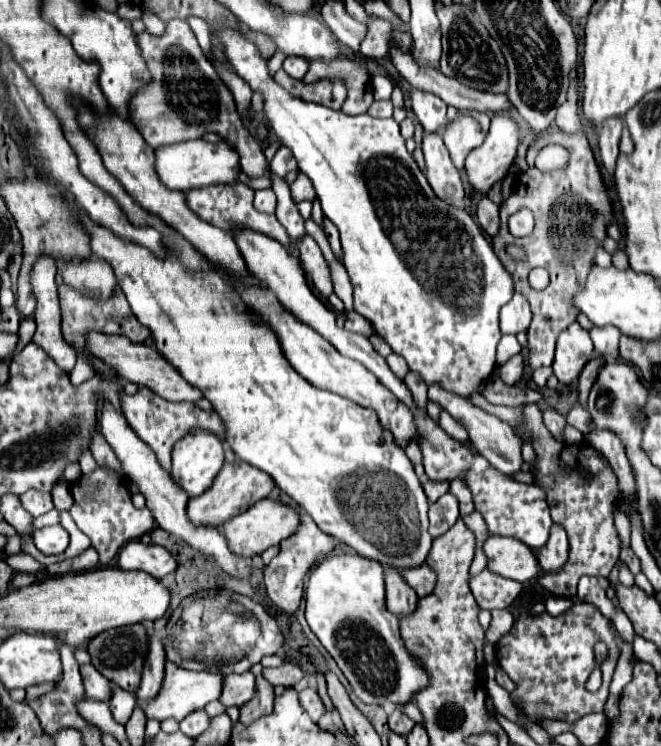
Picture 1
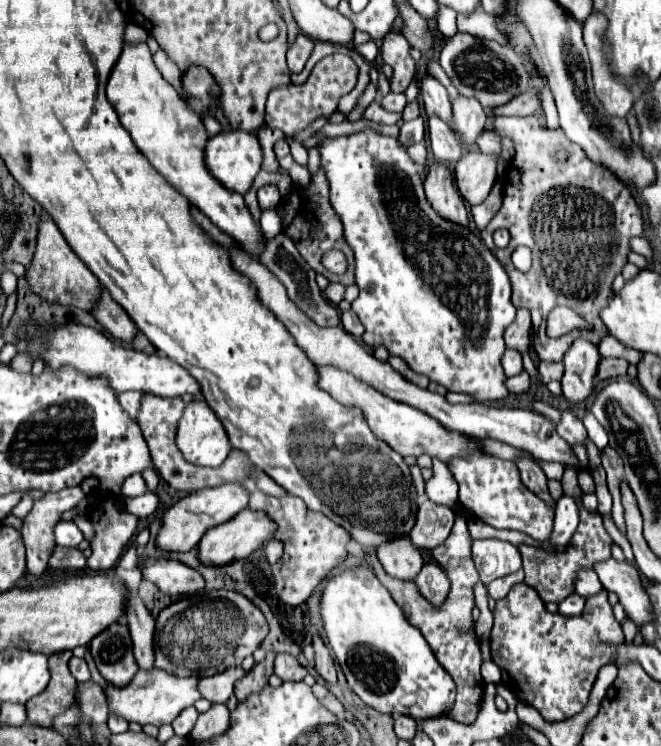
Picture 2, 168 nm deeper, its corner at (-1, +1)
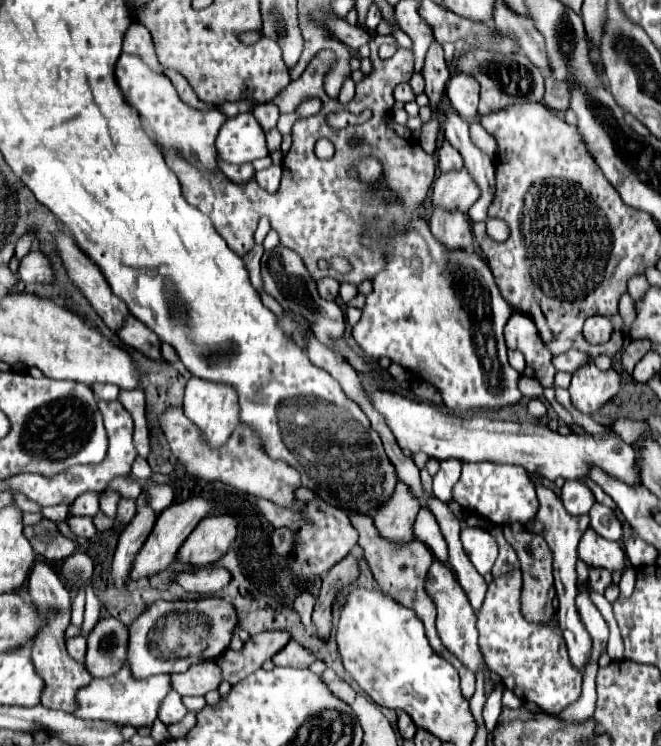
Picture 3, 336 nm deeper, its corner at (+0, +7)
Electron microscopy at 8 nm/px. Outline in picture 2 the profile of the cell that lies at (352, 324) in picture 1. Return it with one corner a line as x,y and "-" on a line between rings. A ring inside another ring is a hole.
352,310
342,312
342,326
344,326
356,340
360,340
362,334
364,334
364,326
362,326
362,322
356,318
356,314
354,314

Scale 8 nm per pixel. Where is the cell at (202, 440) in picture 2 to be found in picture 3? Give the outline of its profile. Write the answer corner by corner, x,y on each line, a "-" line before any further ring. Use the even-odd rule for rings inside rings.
193,376
187,382
187,388
185,388
183,410
185,410
185,416
201,428
201,432
203,432
209,446
225,444
227,438
231,436
231,432
235,430
235,426
239,424
237,392
229,384
217,384
217,382
209,382
209,380
201,380
201,378

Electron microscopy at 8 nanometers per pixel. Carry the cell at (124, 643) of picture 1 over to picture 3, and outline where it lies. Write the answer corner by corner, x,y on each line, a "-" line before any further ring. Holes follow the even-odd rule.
101,618
87,638
85,668
91,676
113,676
127,660
129,630
117,618

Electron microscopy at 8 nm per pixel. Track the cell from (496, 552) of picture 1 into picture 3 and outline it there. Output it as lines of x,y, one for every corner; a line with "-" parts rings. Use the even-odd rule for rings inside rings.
465,526
461,530
461,542
463,542
463,550
467,552
471,564
477,568
477,572
479,574
491,572
491,568
497,560
497,542
495,542
495,538
483,528

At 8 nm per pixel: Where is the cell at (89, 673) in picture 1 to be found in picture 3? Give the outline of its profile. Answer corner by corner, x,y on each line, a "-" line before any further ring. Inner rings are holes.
73,636
73,638
67,638
67,652
77,660
77,662
83,662
85,658
85,650
87,650
87,638
85,636

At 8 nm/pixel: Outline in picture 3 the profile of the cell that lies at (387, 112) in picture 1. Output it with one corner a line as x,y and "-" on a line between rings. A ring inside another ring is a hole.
403,82
403,84
399,84
395,88
395,100
397,102
411,102
411,100
415,100
415,94
413,94
413,90
411,90
411,86
407,82

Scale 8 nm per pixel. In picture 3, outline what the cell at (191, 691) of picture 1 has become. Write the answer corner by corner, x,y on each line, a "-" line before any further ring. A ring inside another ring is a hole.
123,666
117,674
109,678
93,678
91,684
83,686
75,698
77,710
73,712
73,716
85,718
85,720
109,720
117,726
127,726
127,724
133,728
151,726
157,718
159,704
169,690
171,690
169,676
159,674
159,676
149,676
145,680
135,680
129,668

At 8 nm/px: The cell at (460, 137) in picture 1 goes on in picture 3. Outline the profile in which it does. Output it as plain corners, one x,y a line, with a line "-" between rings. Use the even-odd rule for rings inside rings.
457,72
447,84
447,98
465,120
473,120
479,104
479,82
469,74

